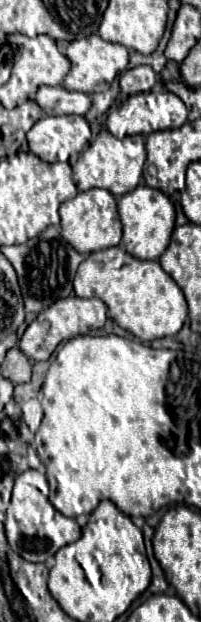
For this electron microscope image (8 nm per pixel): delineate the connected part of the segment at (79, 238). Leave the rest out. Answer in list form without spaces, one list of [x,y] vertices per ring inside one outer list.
[[[92,188],[92,190],[80,192],[76,198],[60,206],[60,218],[62,218],[64,240],[68,240],[80,254],[112,248],[112,246],[118,246],[122,240],[122,224],[118,218],[116,200],[108,190]]]

